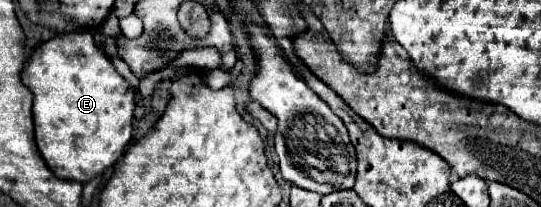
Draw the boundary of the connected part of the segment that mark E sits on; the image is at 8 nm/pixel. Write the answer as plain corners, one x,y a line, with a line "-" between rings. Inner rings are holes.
92,32
56,34
36,46
22,70
22,82
34,94
36,146
58,178
86,184
102,176
124,156
126,144
132,138
136,90
96,46

